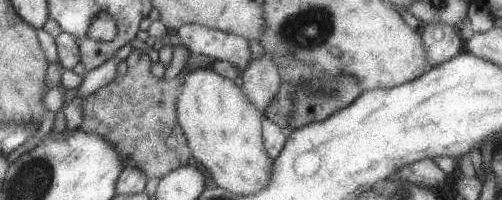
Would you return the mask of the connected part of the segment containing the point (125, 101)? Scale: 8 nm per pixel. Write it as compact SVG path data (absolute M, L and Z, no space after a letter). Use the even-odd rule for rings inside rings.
M135 49L127 58L130 69L125 76L117 75L117 78L107 86L100 88L83 99L83 122L81 128L90 133L100 134L108 138L122 154L125 166L143 169L151 178L165 177L171 170L187 165L193 155L190 153L189 143L183 134L182 127L177 119L177 94L182 76L195 67L201 67L204 63L209 64L211 60L201 58L199 55L190 55L185 70L172 79L160 79L151 72L151 58L147 51Z

